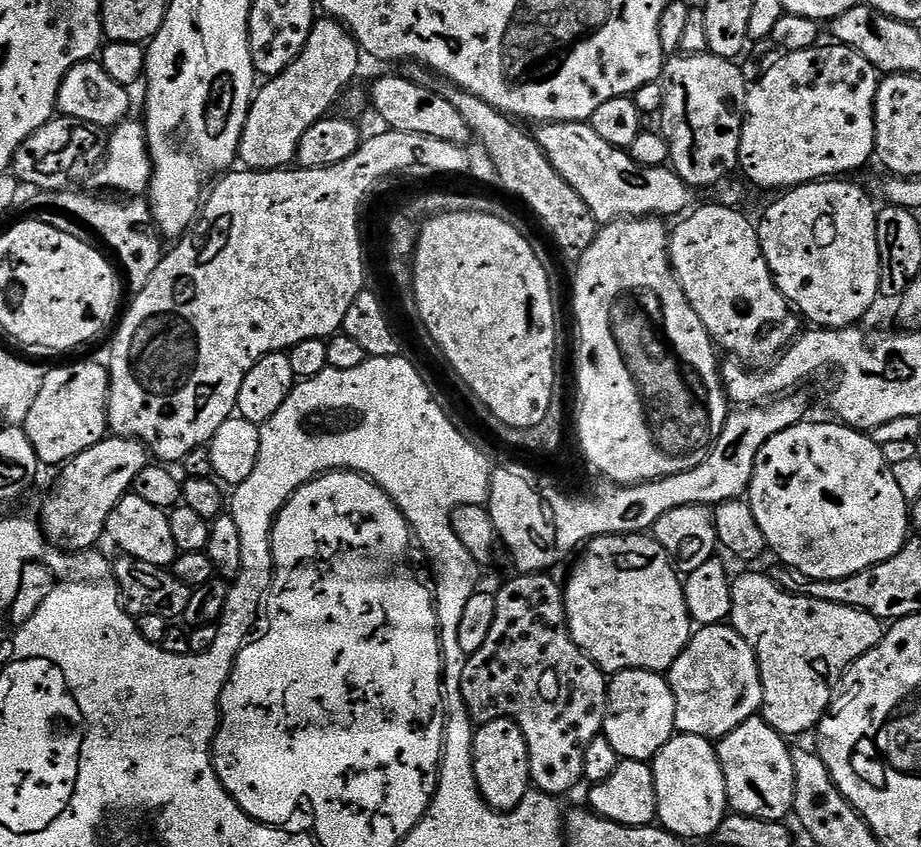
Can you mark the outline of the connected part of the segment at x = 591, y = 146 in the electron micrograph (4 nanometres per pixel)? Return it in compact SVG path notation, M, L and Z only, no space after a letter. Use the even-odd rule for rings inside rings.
M541 123L537 128L540 129L535 129L536 140L550 158L554 170L558 170L558 174L574 186L578 198L590 206L597 225L629 218L679 217L693 207L694 189L671 167L647 168L634 162L625 149L610 146L606 138L598 138L591 123Z

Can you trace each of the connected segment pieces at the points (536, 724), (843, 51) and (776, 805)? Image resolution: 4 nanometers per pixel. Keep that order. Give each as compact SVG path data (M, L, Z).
M534 572L531 574L513 575L513 580L509 584L504 584L500 592L495 593L496 613L490 634L486 642L482 642L482 650L475 652L473 656L467 657L468 665L464 668L464 677L460 680L460 692L464 695L464 704L467 715L471 717L477 725L488 724L491 720L512 720L522 730L522 734L528 743L530 750L530 770L532 771L532 784L539 791L547 796L563 797L563 792L568 792L576 783L584 780L584 759L586 750L590 742L594 742L596 736L601 735L604 730L604 719L608 716L608 686L609 677L598 667L593 660L584 653L572 640L572 633L568 630L568 611L564 605L564 588L555 580L555 575L545 574L543 572Z
M828 42L825 48L815 46L810 49L798 50L782 55L780 61L773 68L764 72L764 77L757 84L753 83L748 90L748 102L744 118L744 129L740 139L740 163L739 171L744 171L744 176L756 188L780 188L779 190L791 190L799 188L801 184L815 184L829 178L840 178L844 172L856 172L869 159L873 159L876 151L876 119L874 118L874 106L876 105L876 92L880 89L881 73L877 72L874 65L866 62L862 54L858 54L845 44Z
M753 718L742 722L742 726L738 726L728 736L725 736L723 740L716 744L716 757L720 760L722 766L722 774L726 778L726 790L728 791L728 806L729 809L735 815L749 816L750 818L762 818L763 820L778 820L781 822L787 821L790 813L796 807L796 779L794 778L794 762L792 761L793 749L788 748L789 741L785 737L781 736L779 732L775 732L774 729L768 725L762 718Z

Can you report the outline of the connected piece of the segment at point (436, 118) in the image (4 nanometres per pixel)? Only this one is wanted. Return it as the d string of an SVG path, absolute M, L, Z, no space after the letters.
M403 74L382 77L372 88L372 104L376 107L377 114L388 123L385 125L393 132L438 138L442 142L461 146L469 143L469 128L462 119L462 114L458 114L458 110L450 106L448 99L440 95L436 88L418 86Z

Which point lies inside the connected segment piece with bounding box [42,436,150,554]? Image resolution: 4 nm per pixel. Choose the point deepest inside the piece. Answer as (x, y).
(76, 515)

